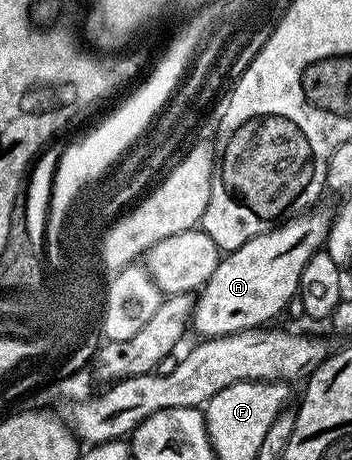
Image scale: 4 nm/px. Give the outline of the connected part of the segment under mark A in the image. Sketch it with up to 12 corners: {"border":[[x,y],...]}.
{"border":[[316,209],[226,252],[200,290],[202,338],[288,310],[326,244]]}

